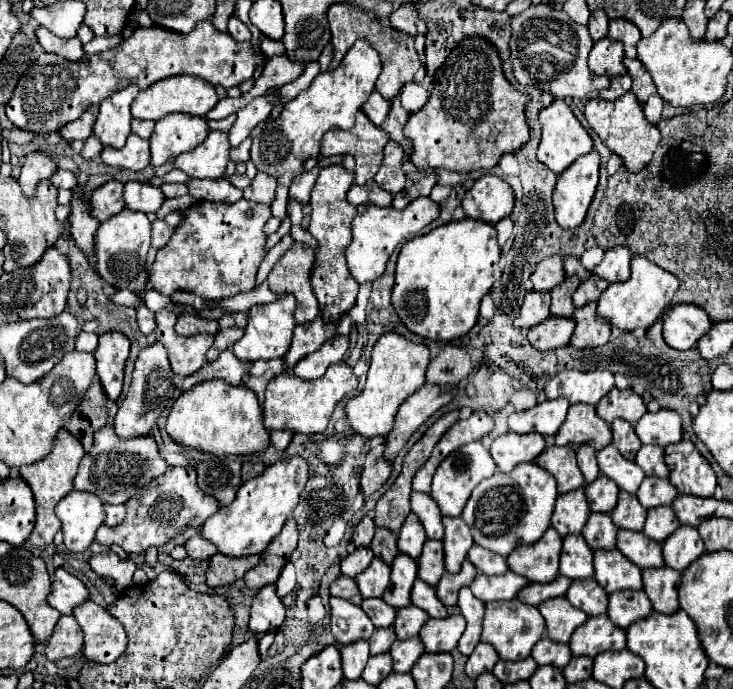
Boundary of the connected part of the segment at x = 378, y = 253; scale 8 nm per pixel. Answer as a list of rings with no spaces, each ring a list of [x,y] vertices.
[[[430,197],[414,199],[404,209],[394,209],[394,207],[382,209],[376,205],[360,205],[352,221],[352,243],[346,249],[346,261],[352,277],[358,283],[368,283],[378,279],[384,273],[386,261],[390,259],[396,245],[408,241],[412,235],[416,235],[420,229],[432,223],[438,217],[438,213],[440,213],[440,205],[434,203]]]

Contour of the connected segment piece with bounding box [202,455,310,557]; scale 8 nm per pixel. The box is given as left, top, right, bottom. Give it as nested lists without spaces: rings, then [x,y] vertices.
[[[300,455],[280,459],[278,463],[266,467],[256,479],[246,481],[236,499],[228,507],[220,507],[202,525],[202,537],[212,541],[220,553],[228,557],[244,557],[252,553],[262,553],[268,543],[280,533],[286,519],[298,505],[298,497],[310,477],[308,461]]]

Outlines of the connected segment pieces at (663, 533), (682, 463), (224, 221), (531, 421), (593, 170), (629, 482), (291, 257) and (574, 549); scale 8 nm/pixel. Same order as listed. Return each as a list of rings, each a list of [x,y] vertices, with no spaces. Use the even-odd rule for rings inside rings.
[[[670,505],[668,507],[652,507],[652,509],[648,509],[644,533],[650,539],[662,543],[678,527],[680,527],[680,521],[676,519],[676,513],[674,513],[674,509]]]
[[[682,439],[676,445],[668,445],[666,465],[670,469],[670,483],[678,489],[678,493],[690,493],[698,497],[714,495],[716,473],[692,441]]]
[[[240,199],[236,203],[210,203],[210,201],[196,201],[184,211],[184,219],[176,227],[168,245],[164,245],[150,269],[150,283],[162,295],[170,295],[172,291],[190,291],[204,299],[226,299],[236,293],[244,293],[254,289],[256,285],[256,271],[260,261],[266,257],[266,235],[264,223],[270,219],[270,207],[264,203],[252,203],[248,199]],[[246,211],[252,211],[252,219],[246,217]]]
[[[568,399],[542,401],[528,411],[516,411],[508,417],[508,427],[514,433],[540,433],[540,435],[556,435],[562,421],[566,419],[570,403]]]
[[[592,151],[588,155],[582,155],[558,177],[554,189],[554,207],[560,227],[576,229],[584,221],[588,205],[596,193],[598,169],[600,155],[598,151]]]
[[[614,445],[600,449],[596,453],[596,459],[598,459],[598,467],[600,467],[602,475],[610,477],[622,491],[636,493],[640,483],[646,477],[644,471],[634,461],[624,459]]]
[[[294,243],[292,249],[288,249],[282,259],[276,261],[268,275],[270,289],[276,293],[292,293],[298,301],[294,319],[296,323],[310,323],[320,313],[318,299],[314,297],[312,285],[310,285],[310,273],[316,253],[302,245]]]
[[[582,535],[564,537],[560,555],[560,575],[568,579],[588,579],[592,577],[592,549]]]

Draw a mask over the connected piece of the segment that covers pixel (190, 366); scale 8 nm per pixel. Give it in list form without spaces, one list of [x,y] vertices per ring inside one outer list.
[[[158,311],[156,321],[156,341],[160,341],[168,349],[172,371],[178,375],[192,375],[196,373],[204,361],[206,351],[214,343],[214,335],[192,335],[192,337],[180,337],[174,326],[177,315],[172,311]]]

